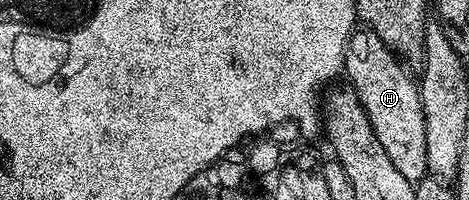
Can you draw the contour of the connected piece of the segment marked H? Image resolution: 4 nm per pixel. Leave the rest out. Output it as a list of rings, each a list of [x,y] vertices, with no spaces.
[[[359,27],[347,41],[343,67],[361,107],[369,109],[369,117],[373,117],[371,126],[381,131],[385,149],[389,149],[389,159],[397,163],[397,171],[412,183],[422,181],[428,176],[425,133],[421,133],[421,123],[425,123],[425,119],[417,117],[417,103],[421,103],[419,87],[416,78],[407,74],[408,66],[396,57],[393,50],[385,47],[385,43],[381,43],[370,27]]]

